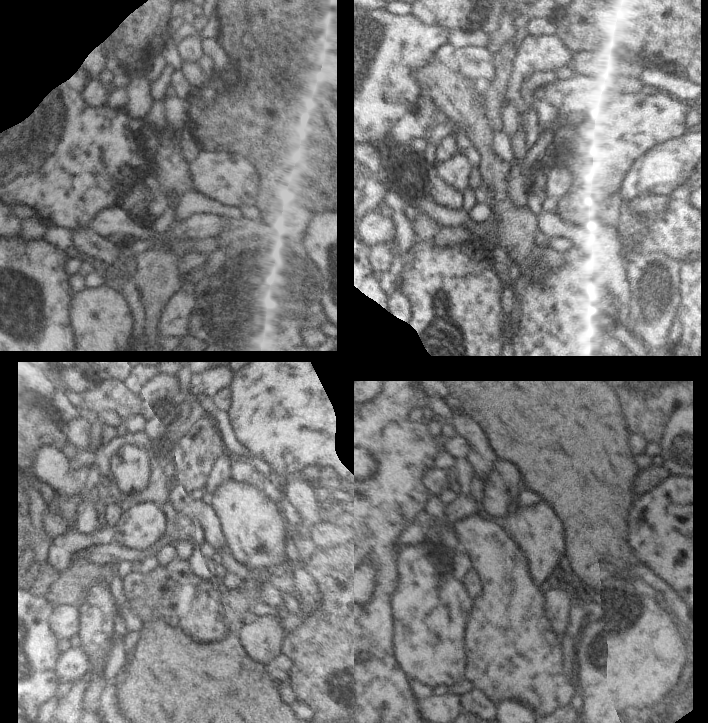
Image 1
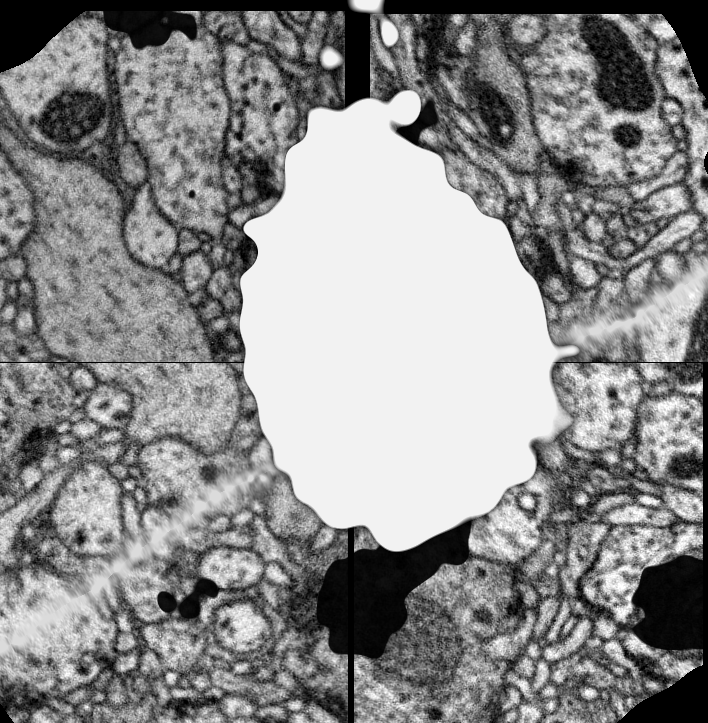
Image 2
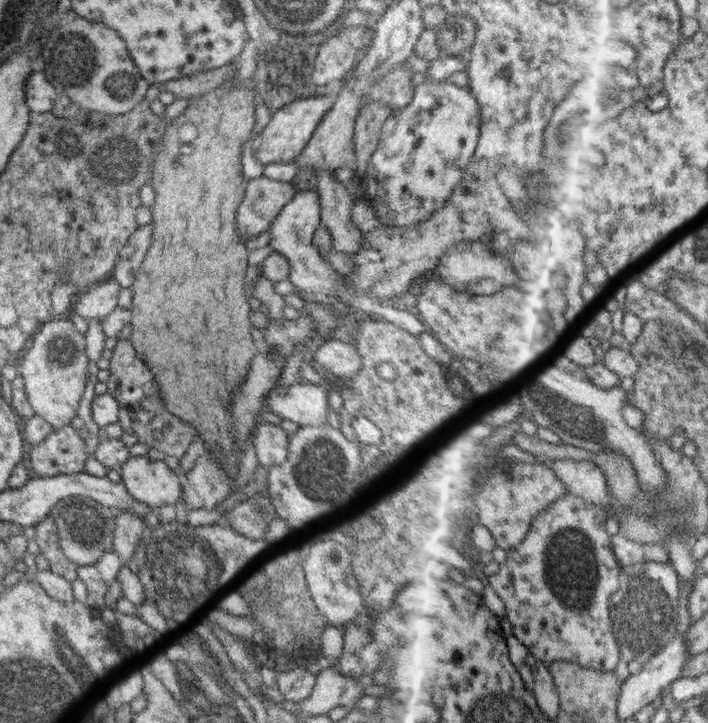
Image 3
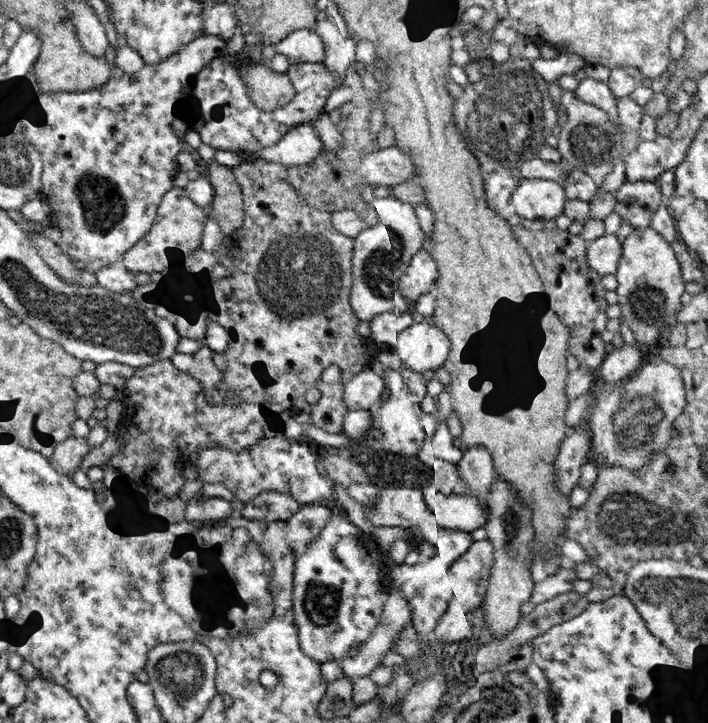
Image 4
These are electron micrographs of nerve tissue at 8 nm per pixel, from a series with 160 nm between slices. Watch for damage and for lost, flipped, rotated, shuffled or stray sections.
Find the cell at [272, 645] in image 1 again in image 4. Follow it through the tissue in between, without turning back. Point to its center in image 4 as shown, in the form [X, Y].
[620, 361]

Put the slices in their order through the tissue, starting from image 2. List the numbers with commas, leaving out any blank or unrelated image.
2, 1, 3, 4

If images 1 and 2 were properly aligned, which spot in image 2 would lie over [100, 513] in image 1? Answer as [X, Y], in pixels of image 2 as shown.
[284, 588]

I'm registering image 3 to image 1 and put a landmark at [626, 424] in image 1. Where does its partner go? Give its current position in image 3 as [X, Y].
[149, 141]

